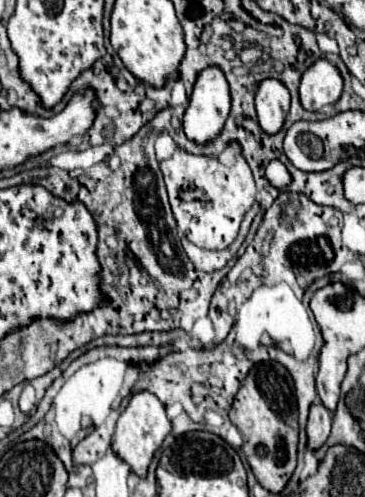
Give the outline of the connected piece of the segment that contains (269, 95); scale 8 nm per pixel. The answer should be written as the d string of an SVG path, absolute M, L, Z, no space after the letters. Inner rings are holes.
M268 78L258 86L256 114L260 128L266 134L276 134L282 128L288 108L290 108L290 92L286 90L286 86L282 86L282 82Z

